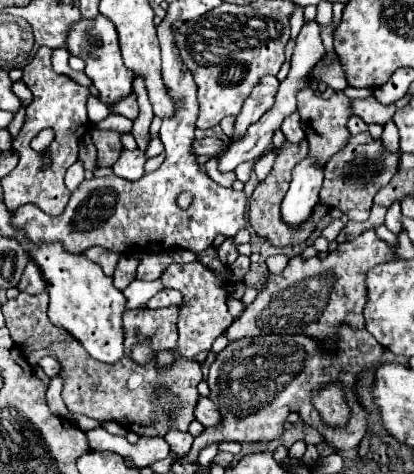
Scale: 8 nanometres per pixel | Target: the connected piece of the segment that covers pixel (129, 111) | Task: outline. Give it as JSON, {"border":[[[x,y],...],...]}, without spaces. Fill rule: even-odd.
{"border":[[[130,94],[130,96],[128,96],[128,98],[124,98],[122,102],[114,104],[114,106],[112,106],[112,112],[116,112],[116,114],[124,114],[126,118],[134,120],[134,118],[138,116],[138,104],[136,104],[136,94]]]}

